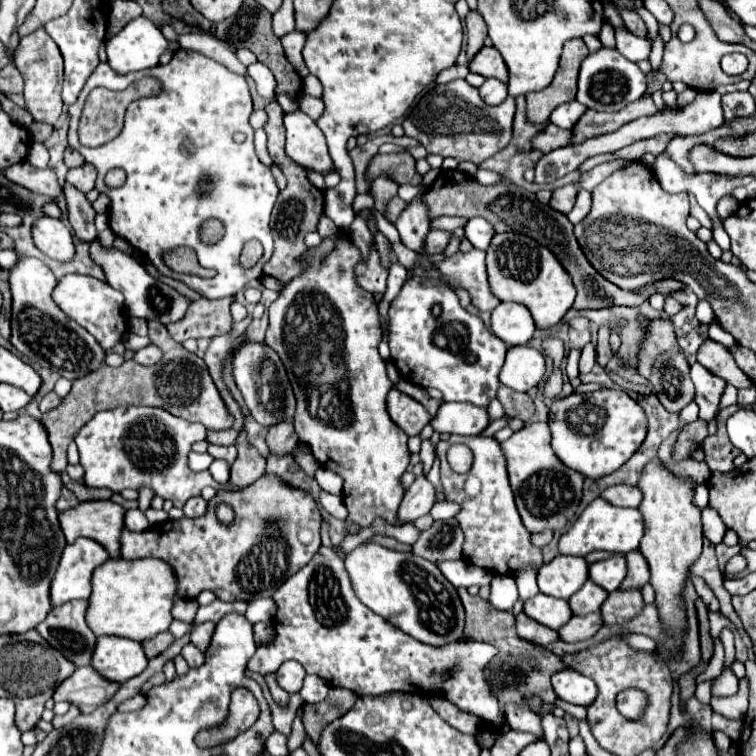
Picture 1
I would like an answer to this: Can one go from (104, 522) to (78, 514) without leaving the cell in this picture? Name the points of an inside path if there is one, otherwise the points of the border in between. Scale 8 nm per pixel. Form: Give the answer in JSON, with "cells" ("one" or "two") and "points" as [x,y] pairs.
{"cells":"one","points":[[91,522]]}

